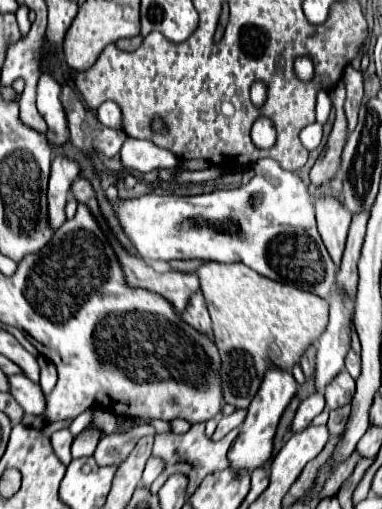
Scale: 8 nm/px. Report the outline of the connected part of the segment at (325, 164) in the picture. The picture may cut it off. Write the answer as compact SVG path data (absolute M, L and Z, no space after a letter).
M339 82L335 90L331 92L331 100L333 100L333 106L337 110L333 130L331 130L331 134L327 138L325 150L321 152L315 166L311 168L311 182L315 186L327 184L335 176L339 160L341 160L341 152L343 152L343 146L345 146L345 140L347 140L347 120L345 120L345 112L343 112L343 100L345 100L343 82Z

